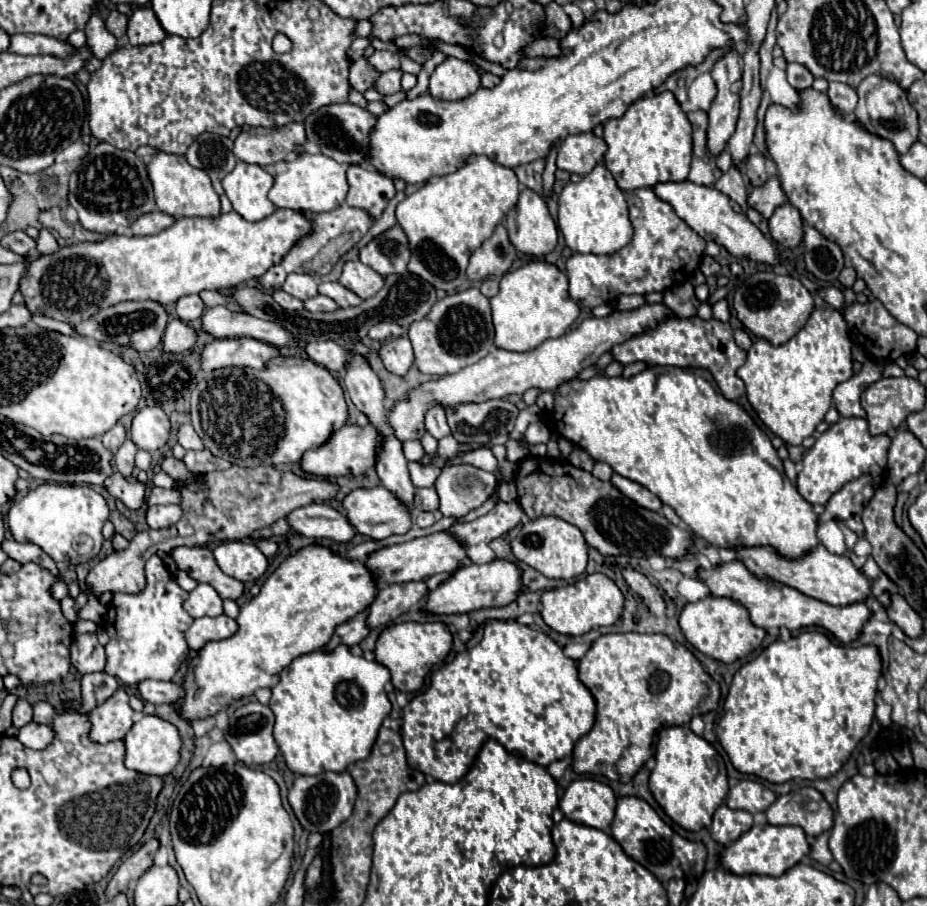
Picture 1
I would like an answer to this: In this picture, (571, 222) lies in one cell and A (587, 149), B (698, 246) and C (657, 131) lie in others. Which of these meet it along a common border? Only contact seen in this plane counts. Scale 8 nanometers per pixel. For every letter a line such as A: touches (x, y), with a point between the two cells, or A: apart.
A: touches (593, 168)
B: touches (620, 248)
C: touches (613, 177)

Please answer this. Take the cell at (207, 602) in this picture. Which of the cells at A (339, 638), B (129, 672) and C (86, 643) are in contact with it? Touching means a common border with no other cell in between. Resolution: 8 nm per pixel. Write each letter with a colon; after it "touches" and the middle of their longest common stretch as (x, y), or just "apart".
A: apart
B: touches (185, 609)
C: apart

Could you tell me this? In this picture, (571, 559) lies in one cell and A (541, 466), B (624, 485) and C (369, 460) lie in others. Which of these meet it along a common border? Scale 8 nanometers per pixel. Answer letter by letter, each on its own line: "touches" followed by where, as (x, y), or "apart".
A: touches (567, 522)
B: apart
C: apart

